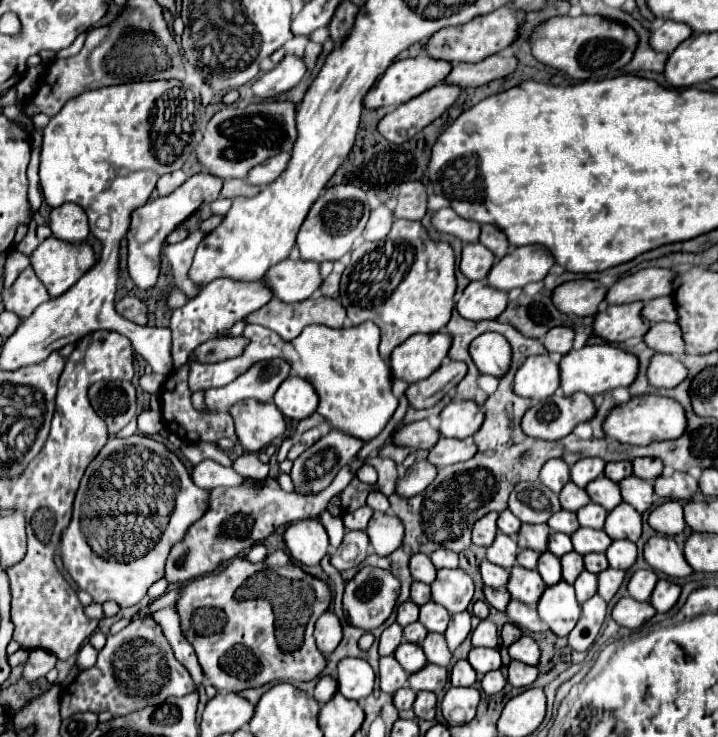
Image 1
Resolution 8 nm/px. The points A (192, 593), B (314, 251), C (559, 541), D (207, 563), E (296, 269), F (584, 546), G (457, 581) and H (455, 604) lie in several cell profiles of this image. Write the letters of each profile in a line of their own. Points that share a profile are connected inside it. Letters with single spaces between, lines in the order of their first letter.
A
B
C
D
E
F
G H

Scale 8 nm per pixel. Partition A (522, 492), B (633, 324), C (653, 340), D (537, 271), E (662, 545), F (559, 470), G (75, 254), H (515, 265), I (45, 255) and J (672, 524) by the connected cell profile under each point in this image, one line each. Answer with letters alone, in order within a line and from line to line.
A
B
C
D H
E
F
G I
J

